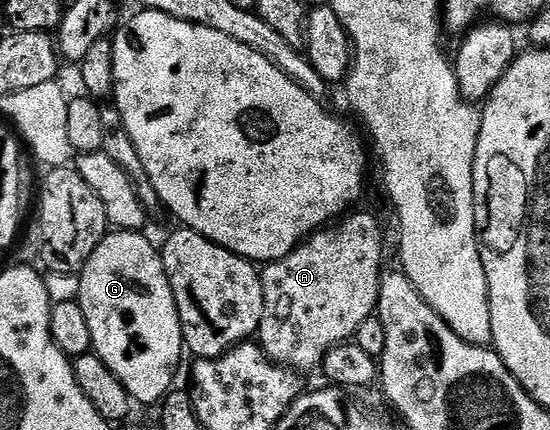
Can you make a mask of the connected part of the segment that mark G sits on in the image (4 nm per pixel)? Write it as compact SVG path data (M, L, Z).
M119 229L105 235L78 276L78 302L90 325L94 354L126 385L137 404L156 405L173 390L172 378L186 348L164 260L146 236Z

